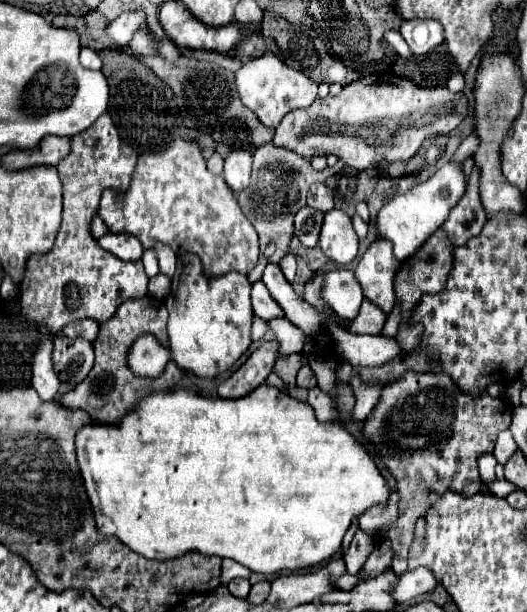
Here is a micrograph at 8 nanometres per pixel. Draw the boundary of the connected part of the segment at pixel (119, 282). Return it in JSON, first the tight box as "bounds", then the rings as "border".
{"bounds":[19,115,149,335],"border":[[[103,115],[83,135],[71,137],[71,155],[57,165],[63,181],[63,223],[55,247],[47,255],[31,257],[27,263],[19,287],[23,319],[47,325],[53,335],[59,335],[67,323],[79,319],[107,323],[123,301],[147,295],[149,279],[141,261],[123,261],[111,255],[91,235],[91,221],[97,215],[101,193],[109,187],[129,187],[135,167],[137,153],[121,141],[109,115]]]}

